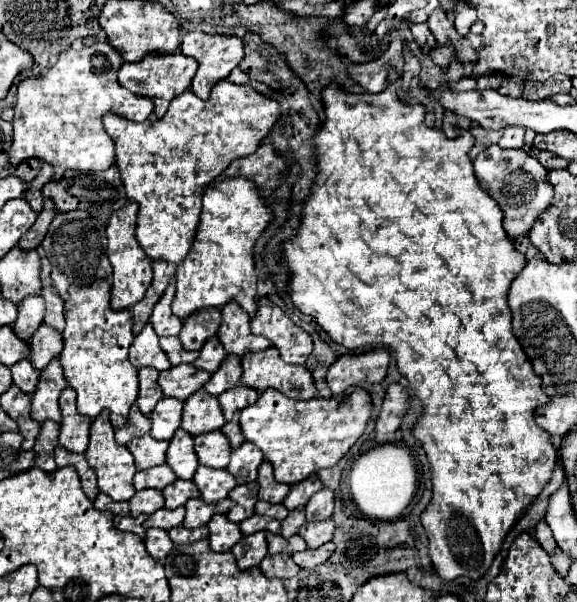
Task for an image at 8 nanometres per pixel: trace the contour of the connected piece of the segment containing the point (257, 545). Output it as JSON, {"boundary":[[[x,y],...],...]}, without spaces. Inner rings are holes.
{"boundary":[[[258,531],[254,535],[242,537],[238,545],[232,547],[232,553],[236,557],[236,563],[240,569],[250,569],[260,565],[260,561],[268,555],[268,543],[266,543],[266,533]]]}

